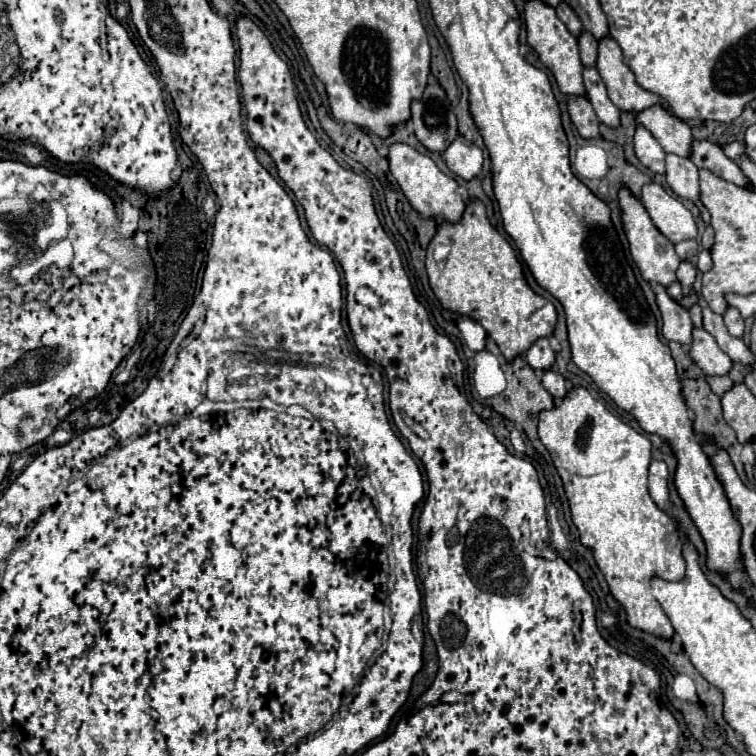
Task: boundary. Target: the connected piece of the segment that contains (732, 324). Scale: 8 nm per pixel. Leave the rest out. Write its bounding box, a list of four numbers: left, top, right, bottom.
[723,306,745,338]

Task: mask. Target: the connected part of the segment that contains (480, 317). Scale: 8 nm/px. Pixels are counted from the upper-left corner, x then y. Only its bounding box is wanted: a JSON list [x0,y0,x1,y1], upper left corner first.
[425,200,557,362]

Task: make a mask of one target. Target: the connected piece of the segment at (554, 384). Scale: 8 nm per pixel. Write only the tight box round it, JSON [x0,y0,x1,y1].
[541,370,567,400]

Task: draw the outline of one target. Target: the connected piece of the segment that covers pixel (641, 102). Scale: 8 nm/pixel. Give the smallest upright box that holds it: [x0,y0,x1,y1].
[597,38,673,114]

